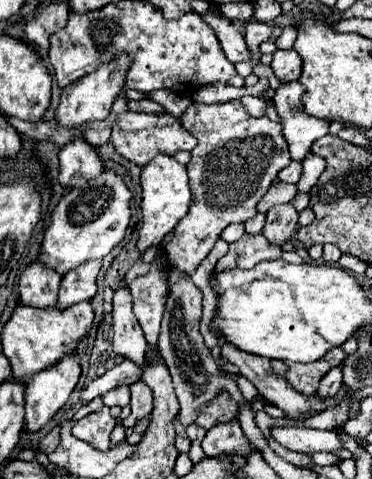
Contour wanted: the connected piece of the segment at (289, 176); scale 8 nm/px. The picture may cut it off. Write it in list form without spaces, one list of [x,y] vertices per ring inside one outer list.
[[[290,161],[290,165],[280,171],[278,179],[280,181],[286,181],[286,183],[298,183],[300,175],[302,175],[302,165],[296,163],[296,161]]]

